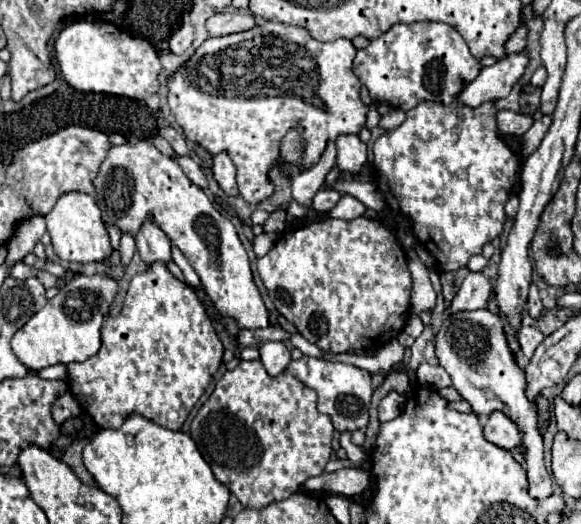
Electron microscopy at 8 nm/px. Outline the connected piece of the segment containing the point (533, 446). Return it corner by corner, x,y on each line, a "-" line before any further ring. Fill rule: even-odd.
473,310
473,312
455,312
451,314
439,328
435,336
435,354
439,364
451,376
455,390
467,400
477,416
489,416
495,410
507,412
511,420
523,430
523,444
527,448
525,464
527,464
527,480
529,494
533,498
545,498
553,494
551,476
543,464
543,440
537,432
537,406
525,398
525,380
523,370
511,356
507,348
507,338
503,332
503,322
489,310

